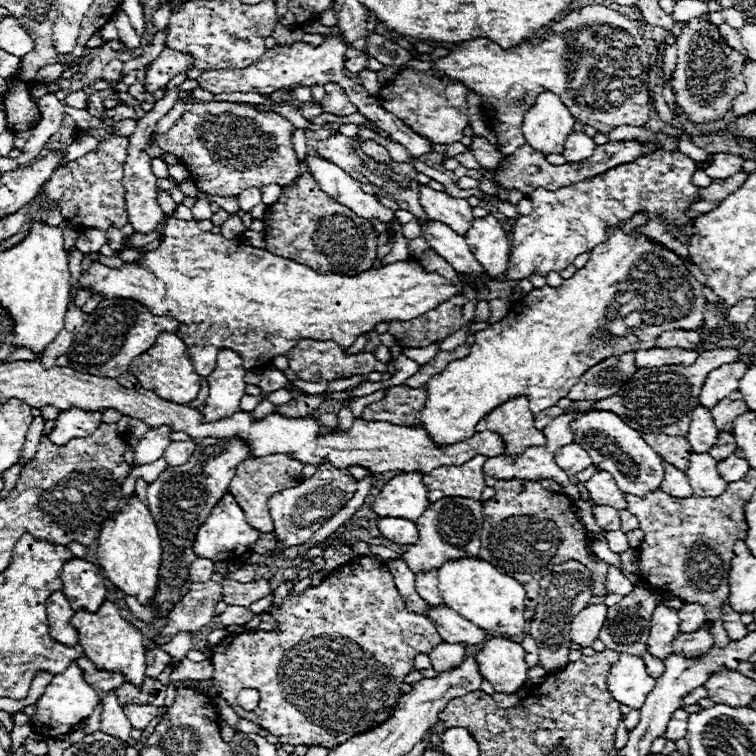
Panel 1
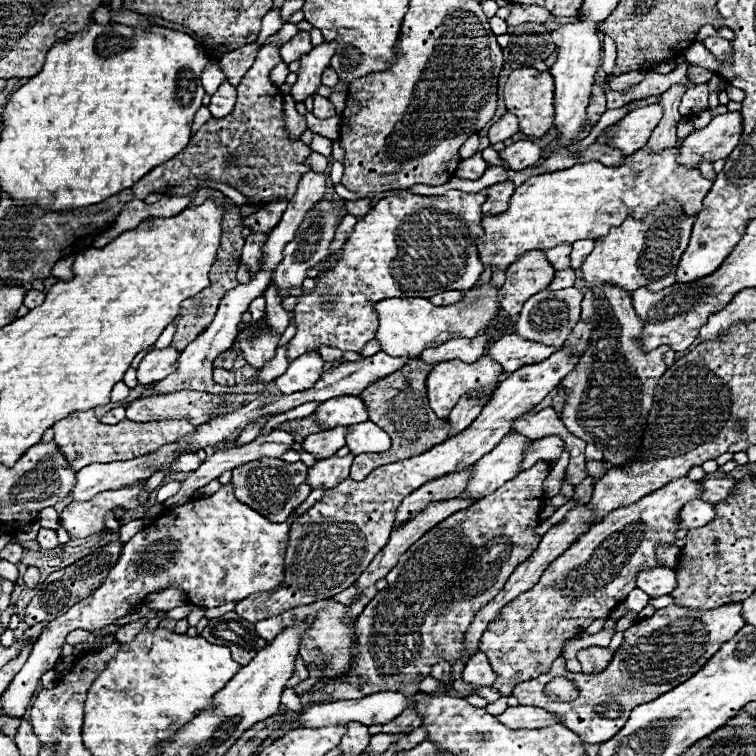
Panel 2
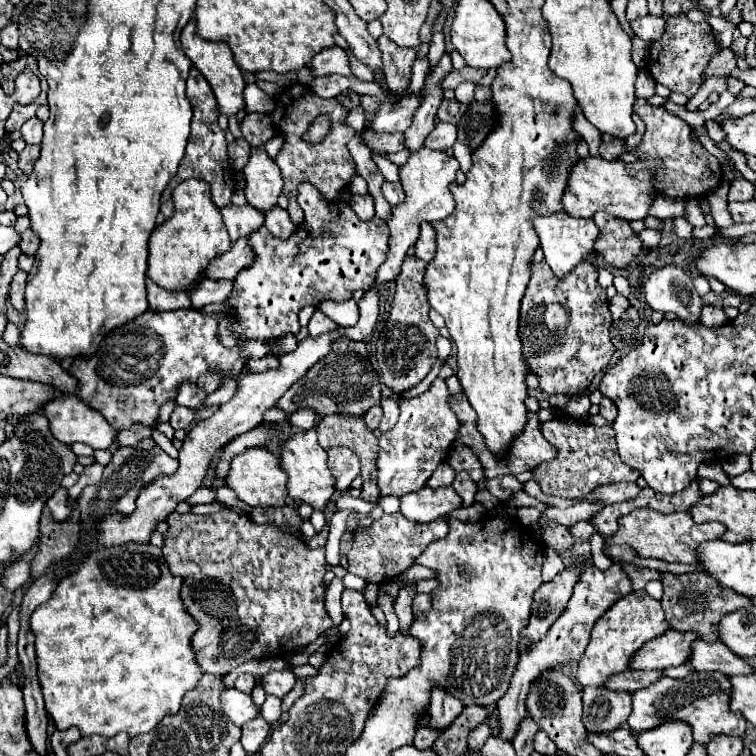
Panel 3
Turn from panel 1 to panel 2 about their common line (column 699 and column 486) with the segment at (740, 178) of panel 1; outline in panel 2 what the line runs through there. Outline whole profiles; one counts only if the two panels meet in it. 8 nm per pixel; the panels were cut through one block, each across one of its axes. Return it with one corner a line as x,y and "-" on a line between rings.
506,180
506,182
498,182
498,184
490,186
490,188
488,188
488,200
484,202
482,212
490,216
506,212
512,194
514,194
514,184
512,184
510,180

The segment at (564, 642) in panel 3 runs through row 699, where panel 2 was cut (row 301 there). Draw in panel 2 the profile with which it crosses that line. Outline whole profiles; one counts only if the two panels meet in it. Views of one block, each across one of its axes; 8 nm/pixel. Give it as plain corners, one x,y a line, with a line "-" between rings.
530,250
516,258
506,268
506,282
502,286
502,308
508,314
518,314
524,302
536,292
546,290
554,280
554,268
542,250

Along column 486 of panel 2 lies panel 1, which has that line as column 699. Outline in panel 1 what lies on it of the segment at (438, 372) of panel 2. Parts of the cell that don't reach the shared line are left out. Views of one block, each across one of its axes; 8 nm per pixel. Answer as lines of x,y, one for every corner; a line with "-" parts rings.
718,348
718,350
706,350
698,356
698,360
690,366
660,366
660,368
646,368
638,370
622,388
618,394
598,400
592,408
610,410
616,412
630,428
636,428
638,432
666,432
674,436
686,436
690,430
690,418
692,410
698,406
698,394
702,390
702,384
706,380
706,374
714,368
720,368
728,362
738,362
740,352
736,348

